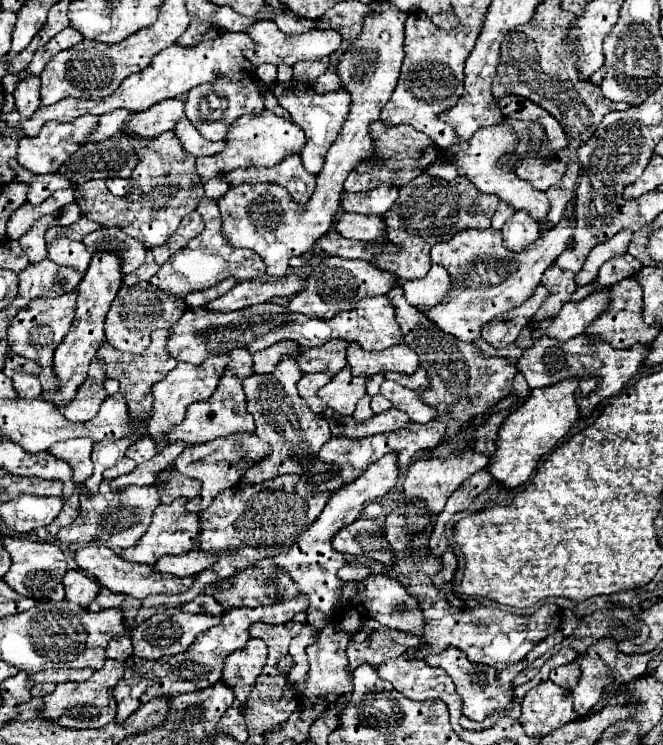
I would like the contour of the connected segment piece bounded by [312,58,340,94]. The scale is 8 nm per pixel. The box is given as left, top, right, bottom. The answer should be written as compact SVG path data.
M336 58L330 62L328 70L318 76L318 80L312 84L312 88L318 94L326 94L326 92L332 92L332 90L340 90L340 80L336 76Z

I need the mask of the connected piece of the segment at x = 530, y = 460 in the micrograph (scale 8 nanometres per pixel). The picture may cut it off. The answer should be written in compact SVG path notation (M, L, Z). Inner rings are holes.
M568 378L554 386L534 388L530 398L520 408L510 412L508 418L504 420L504 424L498 432L496 452L486 468L490 472L490 476L506 490L522 486L530 478L534 468L538 466L540 458L544 454L548 454L576 424L576 416L580 416L580 408L576 404L574 390L582 390L584 394L590 394L596 388L596 384L598 384L598 380L594 380L594 378L584 378L584 380Z

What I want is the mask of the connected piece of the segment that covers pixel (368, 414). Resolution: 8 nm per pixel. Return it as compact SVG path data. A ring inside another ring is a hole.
M366 394L358 404L356 404L356 410L354 410L354 414L352 414L352 418L356 420L356 422L364 422L364 420L368 420L368 418L372 418L374 416L374 412L370 410L370 396Z

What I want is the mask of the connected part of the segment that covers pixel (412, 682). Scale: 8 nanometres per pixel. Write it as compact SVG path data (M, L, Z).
M396 658L396 660L386 660L384 664L378 666L378 676L386 682L390 682L400 694L404 694L410 700L432 700L432 698L440 698L446 702L448 710L450 710L450 720L452 726L458 724L458 718L462 716L462 700L454 690L454 684L450 680L450 676L442 670L442 668L432 668L428 666L424 660L410 660L410 658Z

